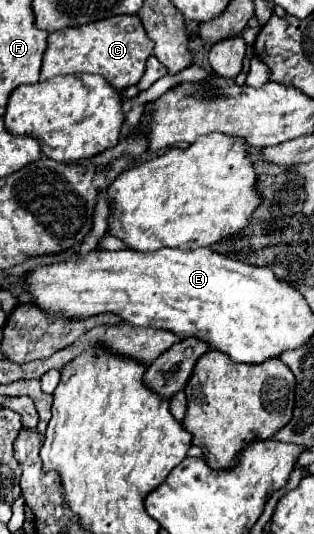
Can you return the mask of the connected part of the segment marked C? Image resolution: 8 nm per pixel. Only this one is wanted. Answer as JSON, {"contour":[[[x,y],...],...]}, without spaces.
{"contour":[[[111,16],[85,24],[79,28],[57,30],[47,38],[47,50],[43,54],[41,80],[55,78],[59,74],[101,74],[117,92],[133,86],[141,80],[145,62],[153,54],[153,40],[147,36],[139,16]]]}

